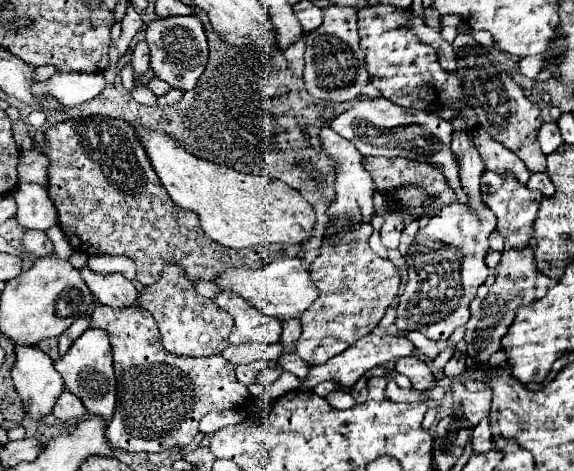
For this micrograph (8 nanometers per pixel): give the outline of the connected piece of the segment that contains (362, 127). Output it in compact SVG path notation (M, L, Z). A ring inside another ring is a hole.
M377 97L377 99L357 101L349 111L335 117L329 127L337 135L353 141L353 145L365 157L369 157L369 155L375 155L375 157L405 157L409 161L437 165L445 173L445 181L449 183L449 187L457 193L457 201L463 203L463 205L469 201L469 197L463 191L461 181L459 181L457 157L451 151L453 129L451 129L451 123L445 121L443 117L439 117L435 113L427 113L427 111L409 111L405 107L393 105L385 97ZM397 127L409 127L409 129L397 129Z

